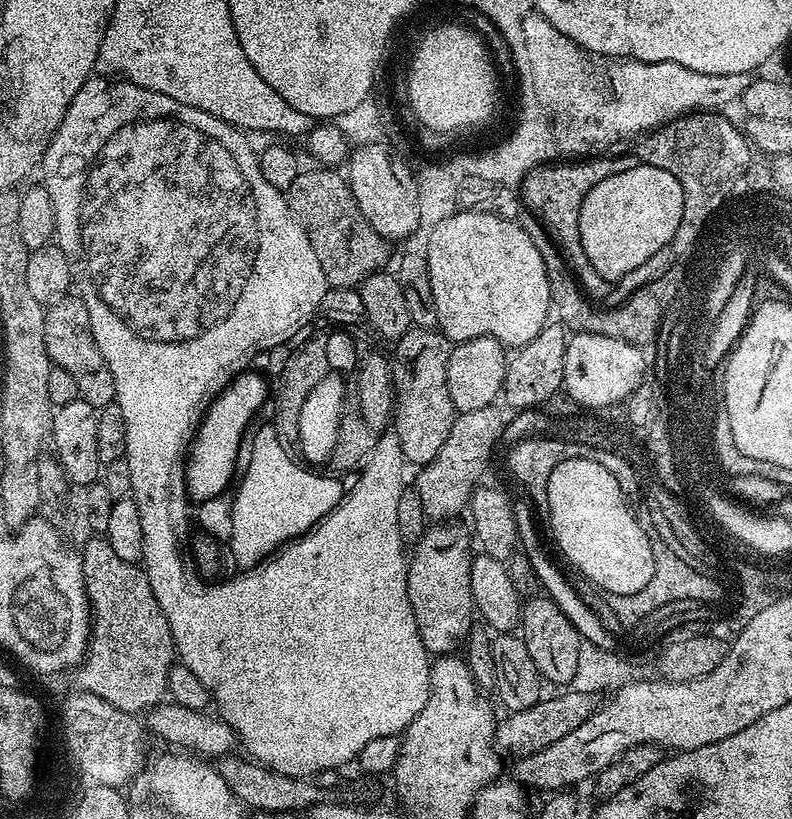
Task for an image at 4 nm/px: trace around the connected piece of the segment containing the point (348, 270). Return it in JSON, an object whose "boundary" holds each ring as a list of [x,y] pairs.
{"boundary":[[[312,166],[309,170],[302,170],[294,182],[286,189],[286,199],[288,208],[296,216],[296,221],[304,227],[306,238],[314,250],[314,255],[318,257],[318,266],[322,266],[322,274],[326,274],[329,285],[334,288],[356,288],[367,276],[381,271],[388,260],[389,241],[366,222],[362,210],[358,210],[358,202],[350,190],[347,179],[340,176],[339,171],[333,170],[328,166]]]}

